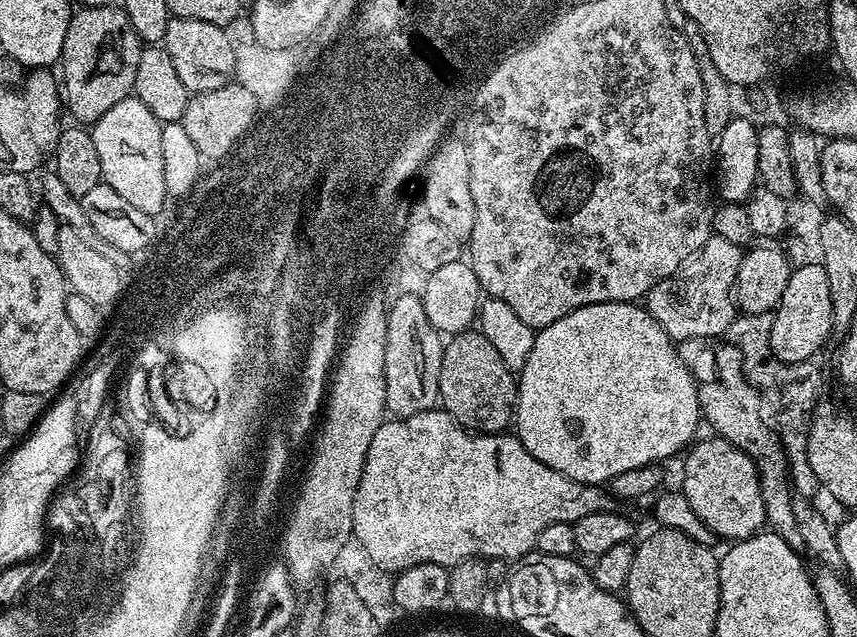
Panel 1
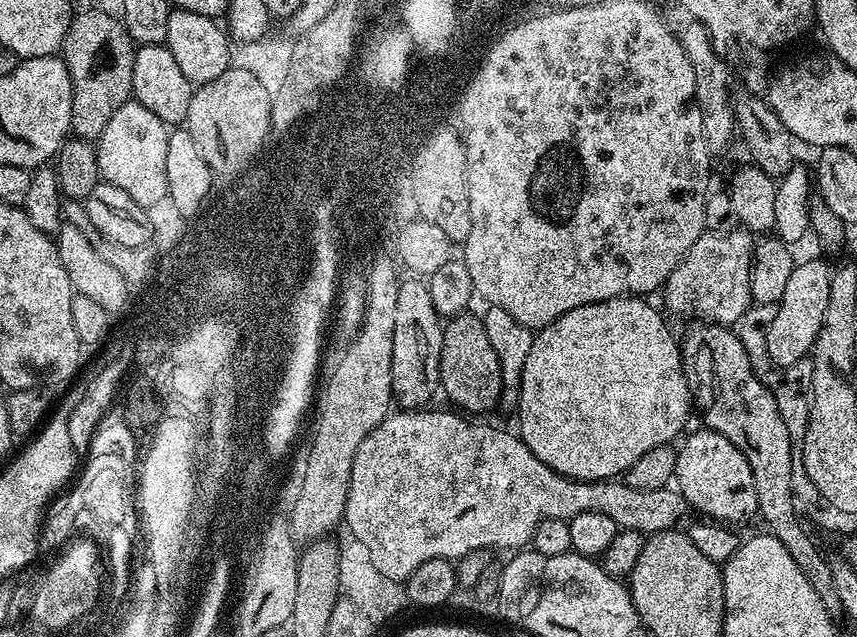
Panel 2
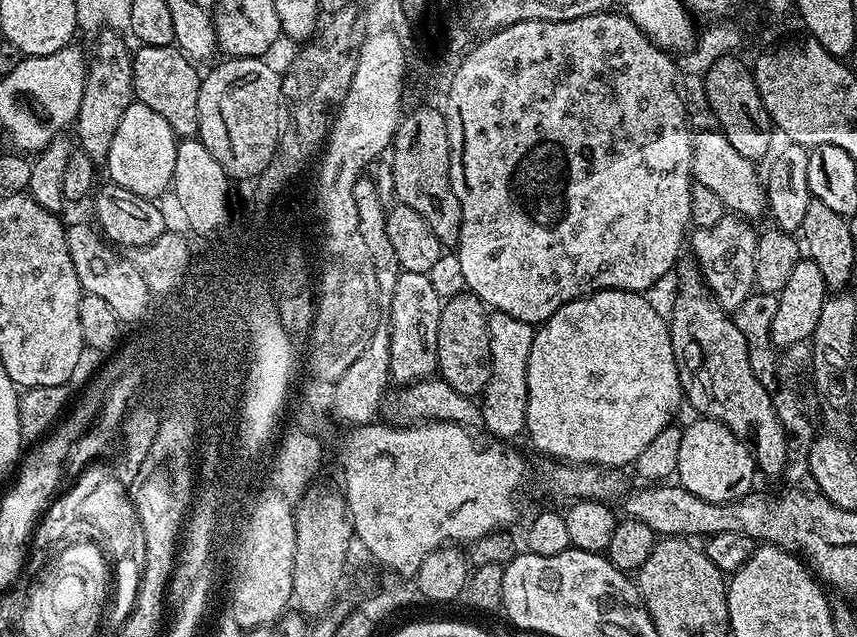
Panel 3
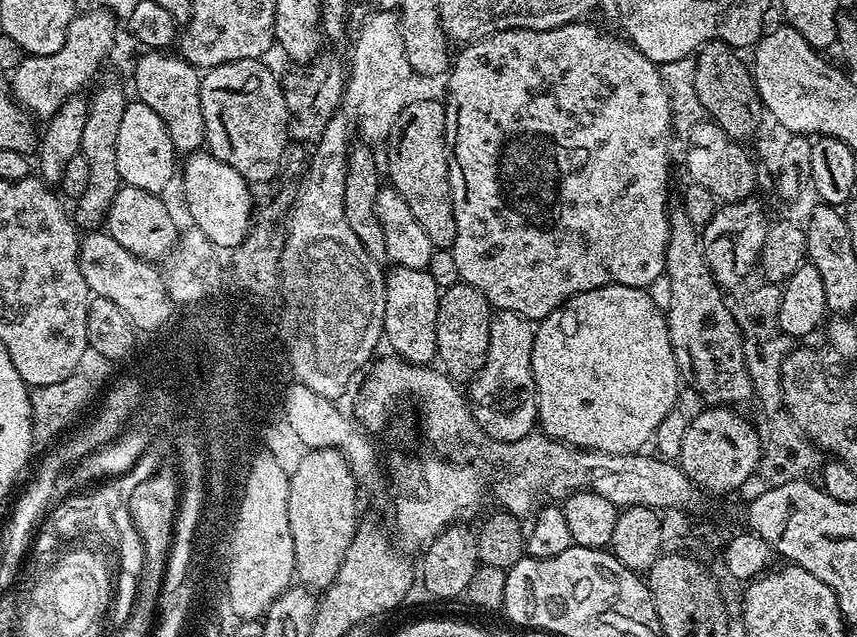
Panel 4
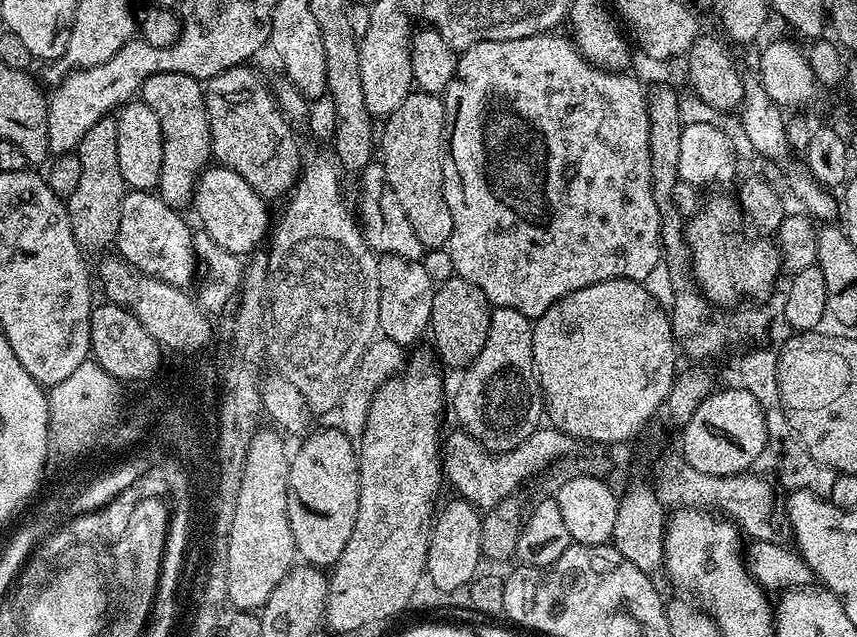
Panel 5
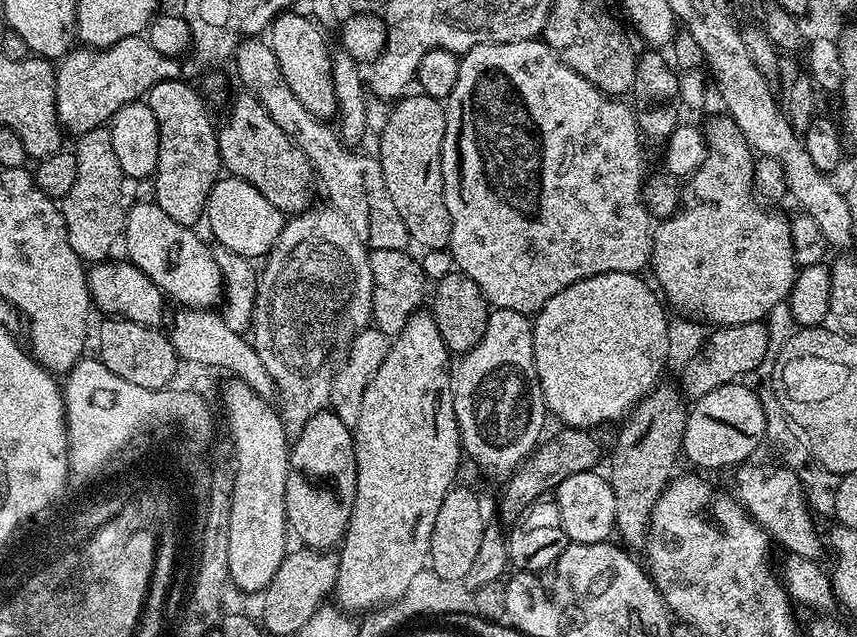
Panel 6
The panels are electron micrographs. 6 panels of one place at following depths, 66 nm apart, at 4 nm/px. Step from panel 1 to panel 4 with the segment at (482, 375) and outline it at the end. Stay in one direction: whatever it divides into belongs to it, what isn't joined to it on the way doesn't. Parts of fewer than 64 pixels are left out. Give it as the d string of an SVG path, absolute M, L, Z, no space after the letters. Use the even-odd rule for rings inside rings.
M463 282L443 289L436 319L436 360L452 380L470 382L480 373L490 350L490 322L494 309L474 286Z

